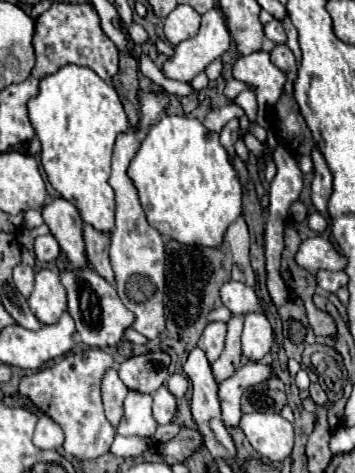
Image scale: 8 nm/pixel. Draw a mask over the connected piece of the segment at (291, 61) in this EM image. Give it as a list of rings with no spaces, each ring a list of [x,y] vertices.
[[[277,44],[277,46],[269,52],[269,56],[271,56],[273,64],[277,64],[277,66],[279,66],[281,70],[285,70],[285,74],[287,74],[287,88],[285,88],[285,90],[293,88],[293,80],[295,80],[295,76],[297,76],[297,64],[295,64],[295,56],[293,56],[293,52],[289,50],[289,46]]]

